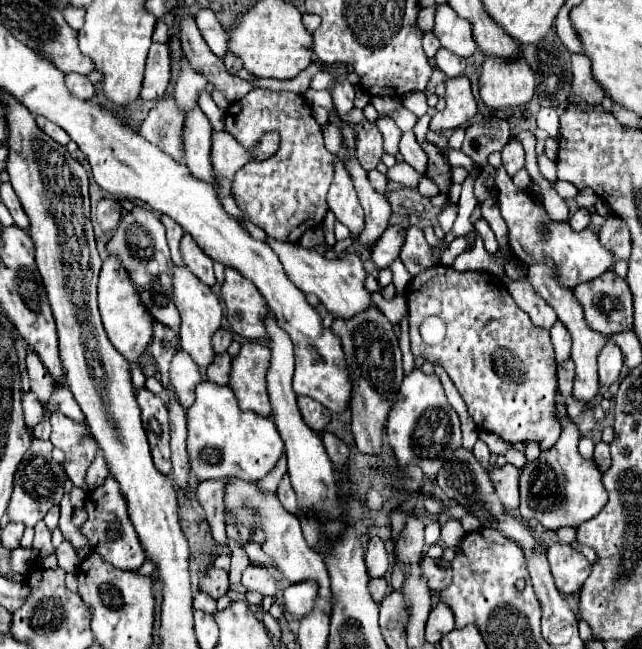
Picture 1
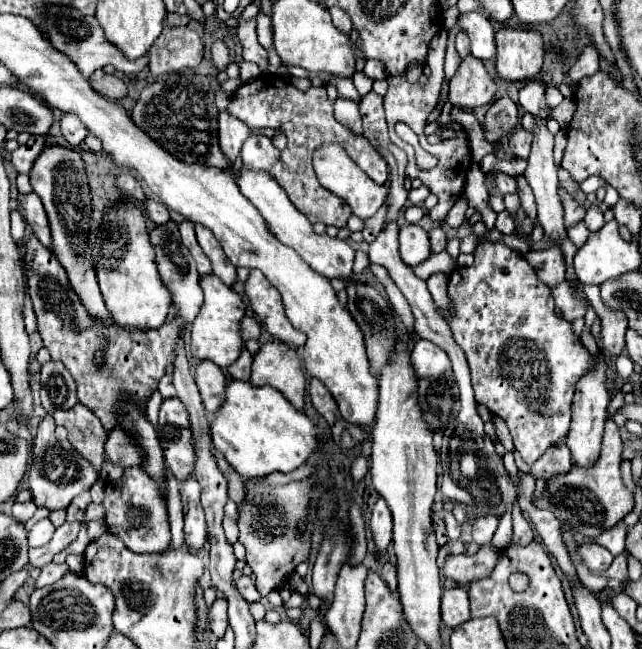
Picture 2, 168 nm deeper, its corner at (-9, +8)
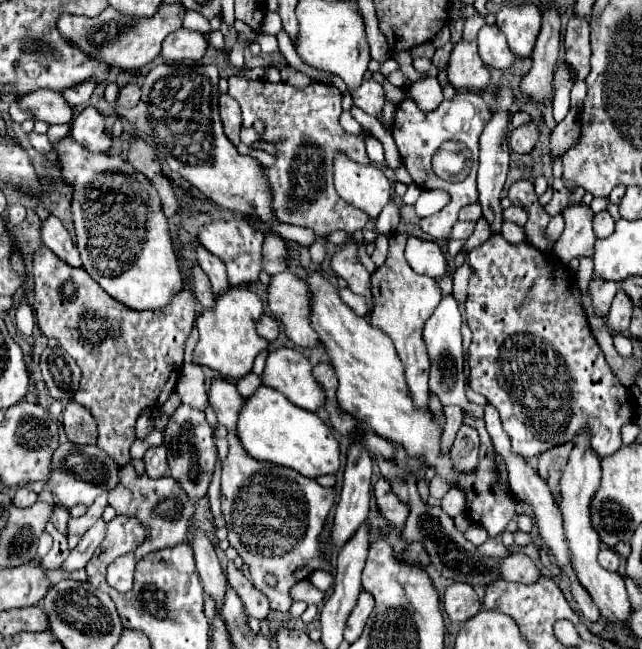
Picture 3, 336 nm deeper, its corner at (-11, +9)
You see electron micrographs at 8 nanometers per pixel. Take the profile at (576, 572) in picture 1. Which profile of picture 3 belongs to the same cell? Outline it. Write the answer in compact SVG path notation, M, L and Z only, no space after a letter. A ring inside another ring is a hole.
M603 548L603 550L599 552L599 564L601 564L605 570L615 572L615 570L619 568L619 556L617 556L613 550Z

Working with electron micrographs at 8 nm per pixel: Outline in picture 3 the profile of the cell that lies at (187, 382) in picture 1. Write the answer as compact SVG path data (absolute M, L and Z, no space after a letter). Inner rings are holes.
M213 378L209 388L209 404L217 414L219 424L225 424L229 428L229 456L223 462L221 474L221 490L225 496L221 510L229 530L227 540L249 566L251 580L255 588L259 588L269 598L269 606L273 610L287 612L293 604L293 600L289 598L289 588L295 582L309 578L313 570L331 568L329 560L319 548L317 538L321 534L325 518L333 508L335 490L325 488L317 484L317 480L301 476L291 468L247 458L247 454L239 446L239 440L235 438L237 414L243 404L243 396L237 392L235 384L223 378ZM267 574L273 574L277 578L275 586L267 584Z

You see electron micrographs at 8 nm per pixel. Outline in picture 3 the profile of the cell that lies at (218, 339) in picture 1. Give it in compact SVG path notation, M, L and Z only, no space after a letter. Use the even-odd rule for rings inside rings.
M263 314L263 316L259 318L259 322L255 324L255 328L257 328L259 336L265 338L265 340L275 340L277 334L279 334L279 324L277 324L277 320L271 318L271 316L267 316L267 314Z

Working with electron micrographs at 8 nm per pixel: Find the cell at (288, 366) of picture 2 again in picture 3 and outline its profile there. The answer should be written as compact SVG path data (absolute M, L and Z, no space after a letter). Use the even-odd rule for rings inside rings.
M277 348L269 352L263 370L263 384L277 388L295 406L315 412L323 406L323 392L311 374L309 360L293 348Z

